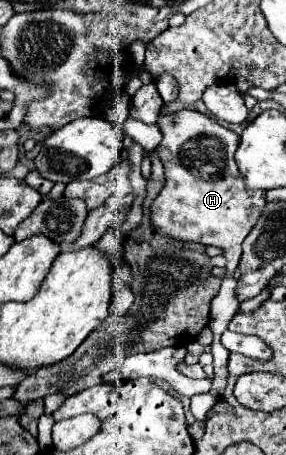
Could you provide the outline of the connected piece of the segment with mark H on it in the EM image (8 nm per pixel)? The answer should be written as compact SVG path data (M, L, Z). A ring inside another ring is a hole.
M182 109L172 115L160 115L156 125L162 131L162 141L156 147L164 173L166 185L160 195L152 203L150 221L164 235L170 235L178 241L196 241L202 245L216 245L224 251L226 257L226 277L222 279L222 287L218 295L212 299L210 311L210 329L212 329L212 355L214 355L214 375L210 393L220 399L228 379L228 349L222 347L220 335L228 329L228 323L236 315L238 297L236 297L236 267L242 255L242 241L248 237L250 229L256 225L262 209L266 205L264 191L246 191L244 179L236 169L234 151L240 143L240 137L222 127L216 119L202 115L198 111ZM180 147L182 147L182 163L180 163Z

